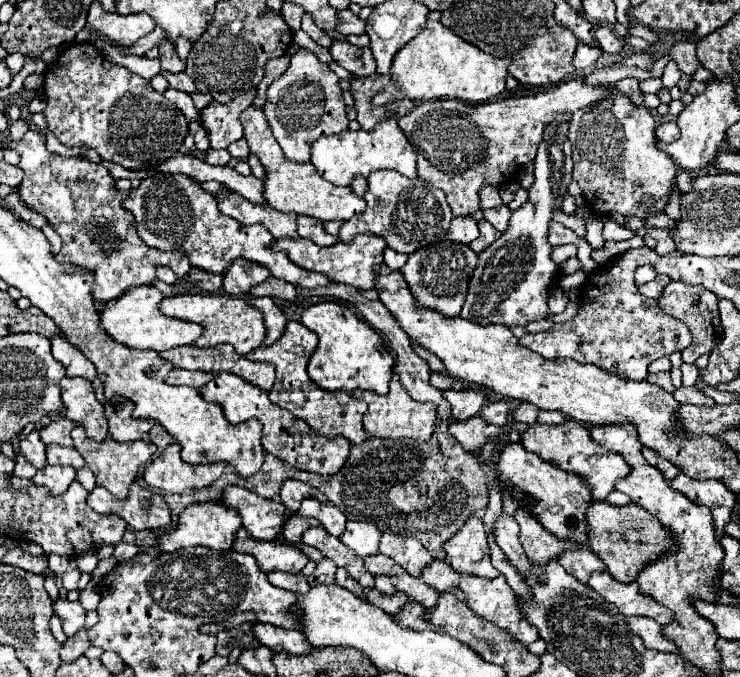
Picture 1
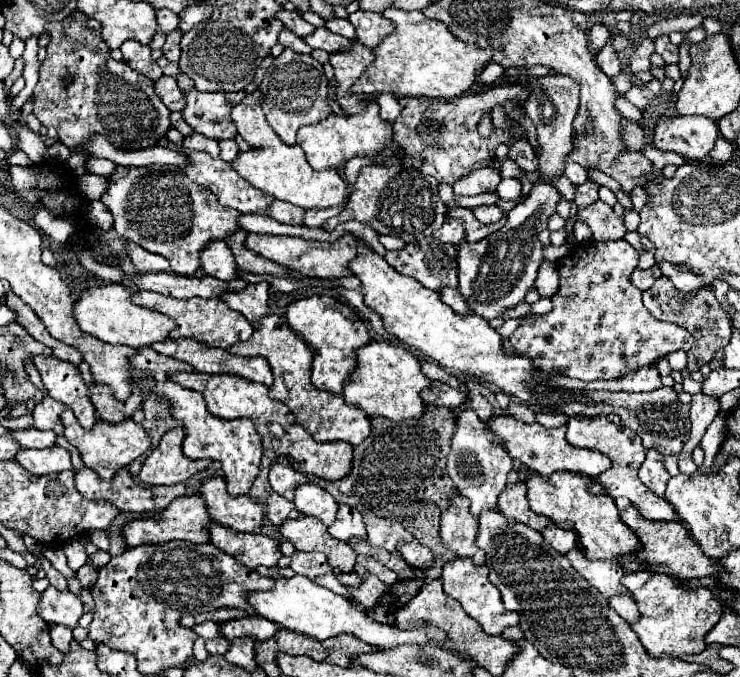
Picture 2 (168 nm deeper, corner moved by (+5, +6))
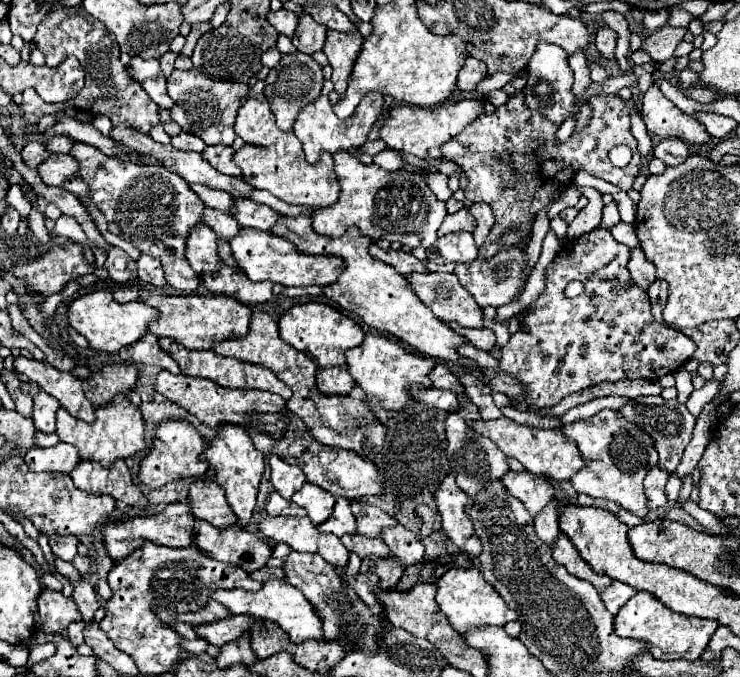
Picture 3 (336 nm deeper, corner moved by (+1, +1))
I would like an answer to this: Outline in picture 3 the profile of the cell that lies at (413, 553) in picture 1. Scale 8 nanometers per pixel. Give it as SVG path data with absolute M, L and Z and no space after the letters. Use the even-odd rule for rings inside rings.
M351 500L351 510L357 518L357 532L367 538L381 538L387 526L395 526L397 520L387 512L359 500Z

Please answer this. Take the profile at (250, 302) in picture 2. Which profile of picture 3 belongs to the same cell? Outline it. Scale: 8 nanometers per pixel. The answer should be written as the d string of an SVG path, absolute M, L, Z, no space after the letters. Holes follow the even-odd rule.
M227 264L219 266L219 274L203 274L201 278L209 292L235 298L247 306L263 304L273 296L273 282L251 282L243 272L235 272Z

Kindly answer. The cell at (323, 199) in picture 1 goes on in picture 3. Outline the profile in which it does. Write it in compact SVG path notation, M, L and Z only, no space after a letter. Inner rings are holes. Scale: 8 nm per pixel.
M261 80L249 90L247 102L239 108L235 132L245 140L245 144L253 144L253 146L243 146L233 156L233 162L243 172L243 180L249 182L253 188L267 190L287 204L299 204L307 208L327 208L339 200L341 186L335 174L333 156L321 154L319 166L311 166L305 160L301 142L293 134L281 132L275 126L275 118L267 106Z

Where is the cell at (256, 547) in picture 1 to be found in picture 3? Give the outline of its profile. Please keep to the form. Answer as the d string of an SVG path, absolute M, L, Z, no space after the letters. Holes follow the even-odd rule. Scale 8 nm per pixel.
M197 520L195 524L195 546L211 558L239 566L245 572L267 566L273 554L269 542L257 538L237 524L219 530L203 520Z

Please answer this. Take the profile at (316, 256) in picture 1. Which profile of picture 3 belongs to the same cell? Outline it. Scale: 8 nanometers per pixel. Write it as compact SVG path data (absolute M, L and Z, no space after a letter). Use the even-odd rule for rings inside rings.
M243 228L241 234L235 236L229 244L237 264L253 282L269 280L273 284L283 284L283 286L313 286L313 284L329 286L335 284L339 274L343 272L343 258L301 254L287 238L255 228Z

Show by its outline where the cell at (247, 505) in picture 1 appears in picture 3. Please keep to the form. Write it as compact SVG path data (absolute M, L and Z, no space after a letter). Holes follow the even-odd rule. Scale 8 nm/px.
M215 480L191 482L189 504L195 518L211 522L221 530L237 524L237 516L225 500L225 490Z

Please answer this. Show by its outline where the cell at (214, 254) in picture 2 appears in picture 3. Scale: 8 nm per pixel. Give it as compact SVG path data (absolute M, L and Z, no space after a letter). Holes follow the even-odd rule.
M199 224L197 230L191 232L191 238L187 240L187 260L197 274L217 272L221 256L217 250L215 232L209 226Z

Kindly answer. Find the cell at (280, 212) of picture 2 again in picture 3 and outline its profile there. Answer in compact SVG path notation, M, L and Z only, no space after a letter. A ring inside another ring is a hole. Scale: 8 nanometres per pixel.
M247 198L247 202L235 202L235 220L243 226L243 228L257 228L257 230L265 230L269 232L281 218L283 214L275 212L273 208L253 202Z

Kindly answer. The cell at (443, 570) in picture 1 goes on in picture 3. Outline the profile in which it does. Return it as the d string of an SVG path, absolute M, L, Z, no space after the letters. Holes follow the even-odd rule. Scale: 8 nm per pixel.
M397 524L383 532L383 542L391 548L393 556L397 556L405 566L419 564L425 560L425 548L417 534L407 530L405 526Z

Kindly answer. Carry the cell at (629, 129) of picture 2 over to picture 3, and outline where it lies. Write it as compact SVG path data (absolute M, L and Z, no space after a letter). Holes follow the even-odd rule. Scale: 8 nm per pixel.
M523 92L509 98L505 106L499 106L495 114L485 114L471 122L461 134L443 144L443 156L467 174L469 186L465 188L465 198L473 202L487 202L495 212L495 226L491 238L479 248L479 258L487 260L499 252L497 238L509 228L531 232L531 222L537 210L543 208L557 190L563 190L577 170L587 170L589 174L603 178L621 190L631 190L635 176L639 174L641 156L637 152L637 140L631 134L631 108L619 96L595 96L591 98L593 116L585 132L573 134L567 144L555 142L555 132L559 126L547 122L537 112L527 110ZM615 146L629 146L633 158L625 168L615 168L609 162L609 150Z

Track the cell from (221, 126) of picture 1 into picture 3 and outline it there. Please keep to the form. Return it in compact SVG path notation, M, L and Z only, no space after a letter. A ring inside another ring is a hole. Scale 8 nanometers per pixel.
M175 70L171 78L167 80L167 92L173 98L175 106L171 108L171 118L185 130L195 136L199 136L205 144L225 144L231 146L237 138L233 124L237 110L247 100L247 84L243 82L215 82L213 78L207 78L205 74L199 74L199 70Z

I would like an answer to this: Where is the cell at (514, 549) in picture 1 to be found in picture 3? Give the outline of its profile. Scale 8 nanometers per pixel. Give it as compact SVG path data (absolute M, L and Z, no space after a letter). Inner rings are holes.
M457 412L447 416L447 456L453 464L453 470L457 472L457 486L469 496L475 498L481 490L489 488L495 480L501 480L509 472L507 456L501 454L501 450L489 440L471 430L467 420L463 420Z

